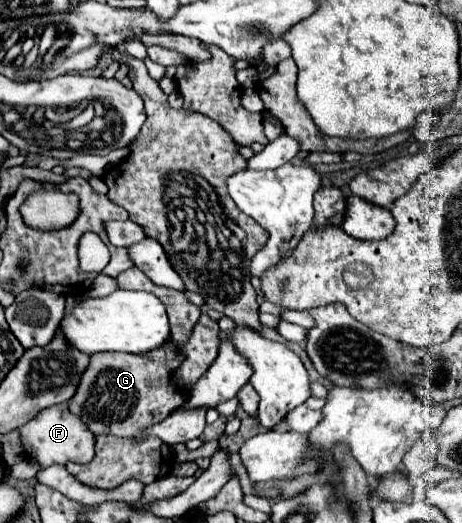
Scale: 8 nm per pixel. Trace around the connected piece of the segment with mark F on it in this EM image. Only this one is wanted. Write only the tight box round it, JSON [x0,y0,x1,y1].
[19,404,95,468]

